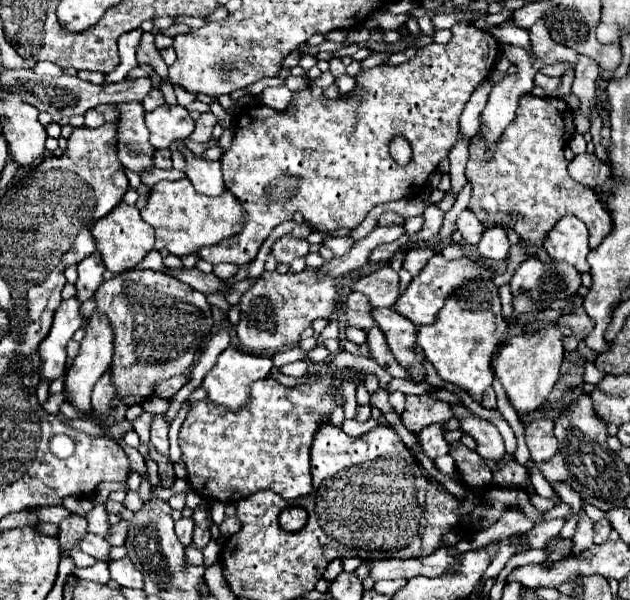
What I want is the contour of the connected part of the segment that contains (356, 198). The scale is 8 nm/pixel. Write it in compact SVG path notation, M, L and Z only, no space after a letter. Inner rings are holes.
M455 26L449 44L431 42L423 46L413 60L399 66L381 64L359 70L355 76L355 90L349 96L331 100L315 96L311 88L303 88L293 92L291 104L295 106L295 112L275 110L265 104L241 108L233 118L235 134L231 148L221 158L221 170L225 186L241 202L243 212L247 212L245 224L239 236L231 236L211 248L201 248L197 254L211 264L231 262L241 266L253 262L269 232L279 222L291 220L293 212L301 212L315 232L327 234L339 228L357 228L365 214L377 204L417 196L425 188L429 174L437 170L455 144L459 116L473 90L491 74L497 54L499 42L491 36L491 32L477 30L475 26ZM395 136L407 138L413 148L413 156L405 166L397 164L389 154L389 142Z

